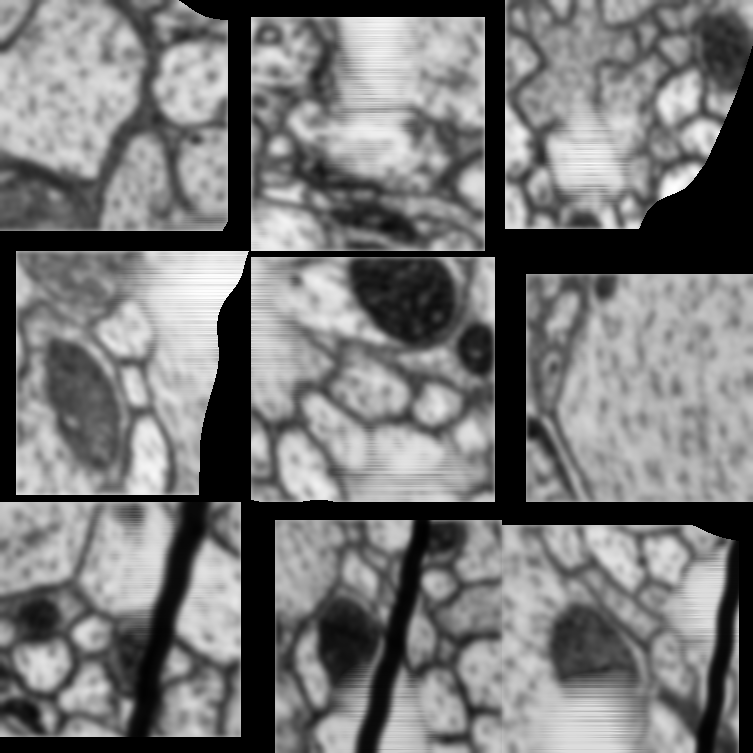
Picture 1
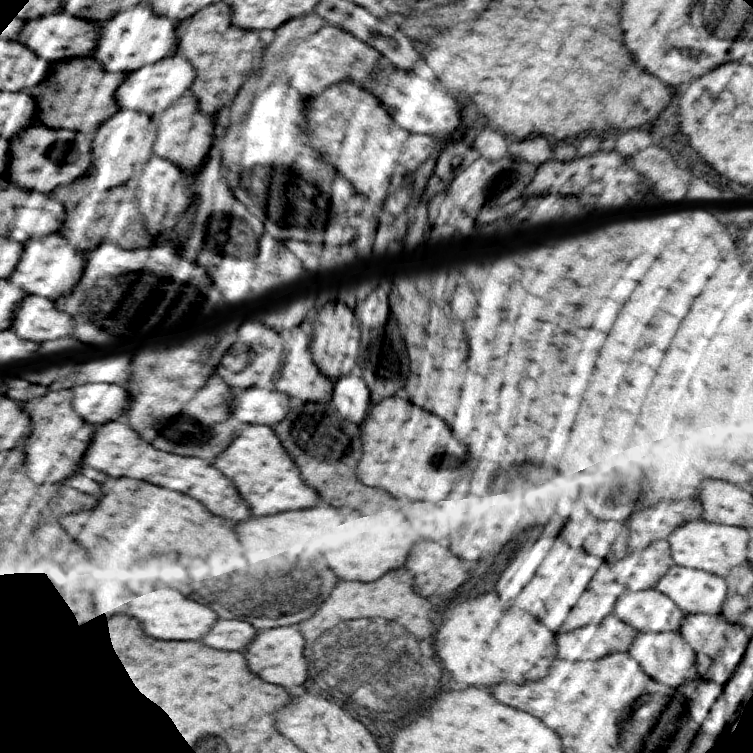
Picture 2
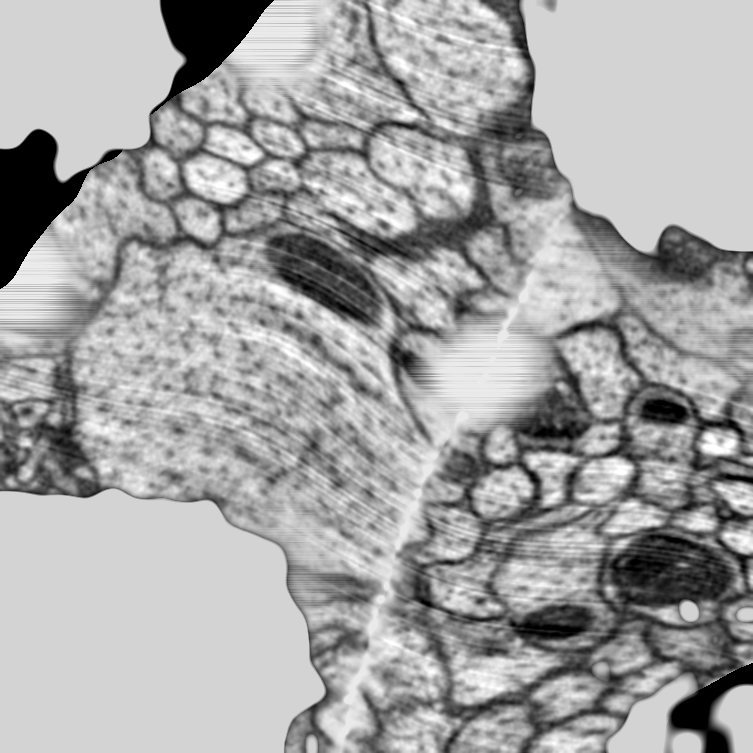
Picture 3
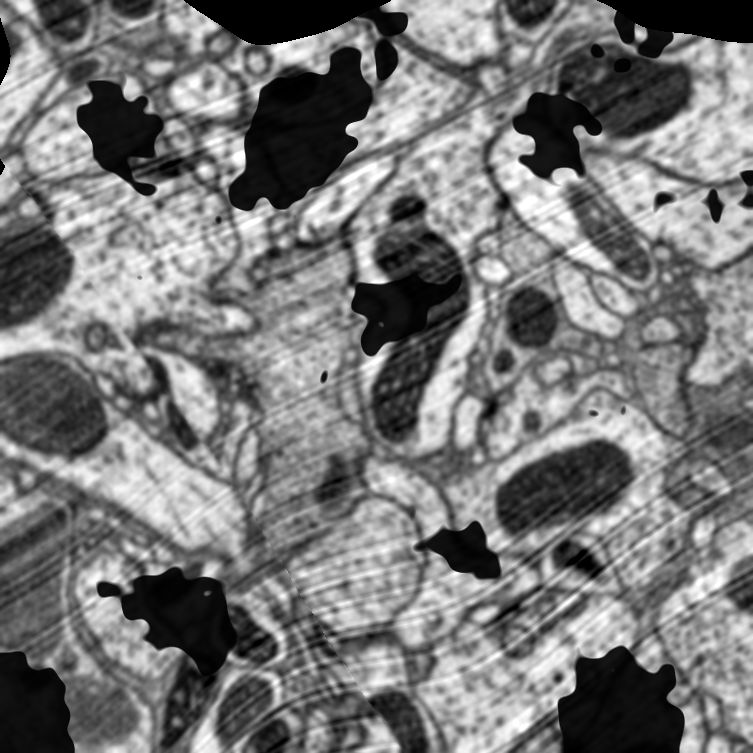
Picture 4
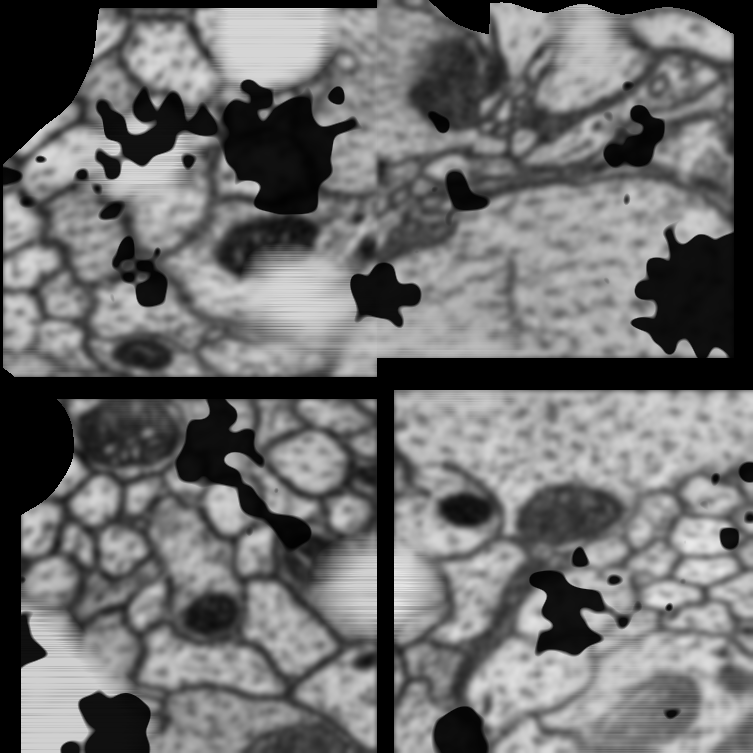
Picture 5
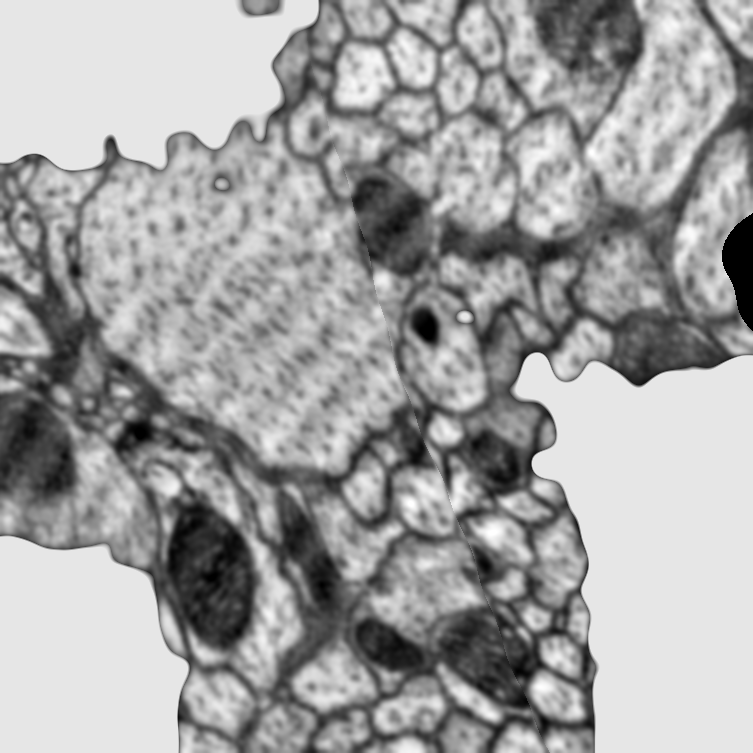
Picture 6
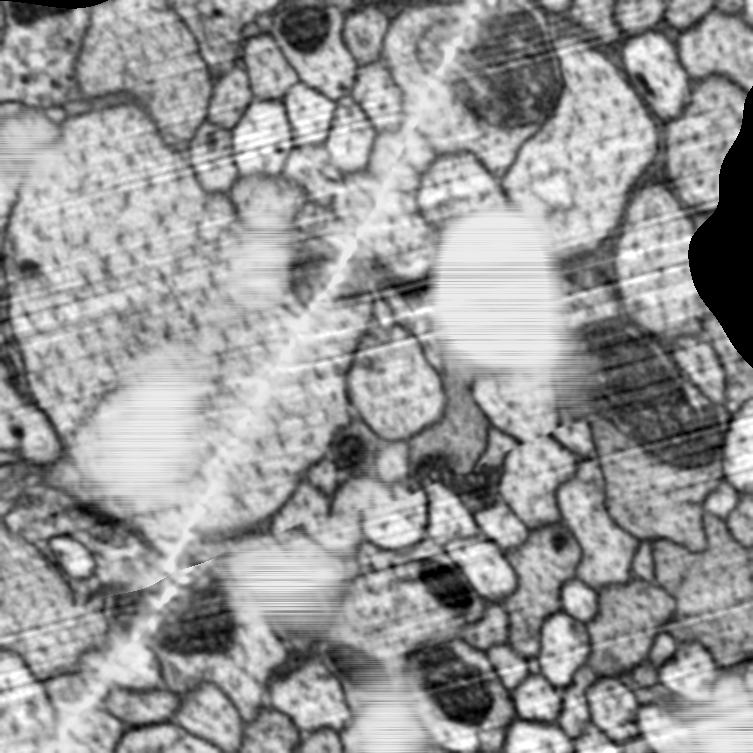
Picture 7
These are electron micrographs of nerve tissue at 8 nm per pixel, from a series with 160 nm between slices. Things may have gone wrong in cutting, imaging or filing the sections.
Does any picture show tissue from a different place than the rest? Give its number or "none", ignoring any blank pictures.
4

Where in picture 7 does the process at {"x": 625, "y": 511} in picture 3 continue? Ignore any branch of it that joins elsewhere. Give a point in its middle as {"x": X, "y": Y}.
{"x": 493, "y": 630}

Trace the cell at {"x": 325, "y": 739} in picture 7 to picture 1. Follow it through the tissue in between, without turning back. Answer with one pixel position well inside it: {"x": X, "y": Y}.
{"x": 373, "y": 391}

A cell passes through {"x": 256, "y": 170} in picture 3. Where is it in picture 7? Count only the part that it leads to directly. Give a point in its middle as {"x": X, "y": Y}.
{"x": 311, "y": 167}

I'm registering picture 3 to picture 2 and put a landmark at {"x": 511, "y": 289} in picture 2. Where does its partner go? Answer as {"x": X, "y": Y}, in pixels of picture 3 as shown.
{"x": 280, "y": 446}

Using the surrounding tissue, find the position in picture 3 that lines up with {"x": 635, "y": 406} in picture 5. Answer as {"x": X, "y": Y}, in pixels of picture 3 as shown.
{"x": 240, "y": 354}

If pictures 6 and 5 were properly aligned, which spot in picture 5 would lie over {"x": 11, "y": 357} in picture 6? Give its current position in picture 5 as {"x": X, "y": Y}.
{"x": 527, "y": 92}

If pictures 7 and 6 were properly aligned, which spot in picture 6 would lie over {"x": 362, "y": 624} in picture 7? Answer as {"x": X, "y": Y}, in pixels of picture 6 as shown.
{"x": 402, "y": 616}

